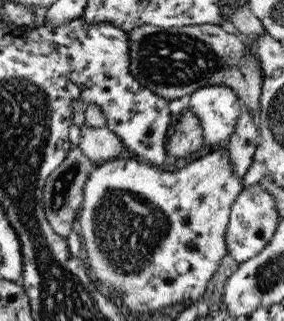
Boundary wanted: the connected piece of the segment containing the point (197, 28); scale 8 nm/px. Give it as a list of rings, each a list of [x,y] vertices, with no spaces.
[[[213,24],[188,25],[182,28],[140,25],[126,33],[129,45],[129,73],[143,87],[164,100],[189,96],[206,85],[231,88],[237,99],[245,104],[255,121],[262,82],[260,57],[247,50],[244,43],[231,32]]]

